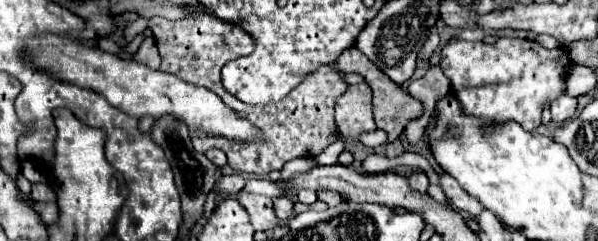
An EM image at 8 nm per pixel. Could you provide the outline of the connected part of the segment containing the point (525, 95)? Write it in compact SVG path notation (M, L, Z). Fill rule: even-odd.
M501 37L495 43L449 41L441 53L441 69L449 77L453 95L459 99L465 115L491 121L493 125L517 121L525 131L535 131L541 125L541 113L545 105L553 103L559 95L565 93L565 83L567 83L571 67L573 63L565 47L545 49L537 41L531 41L531 39Z

